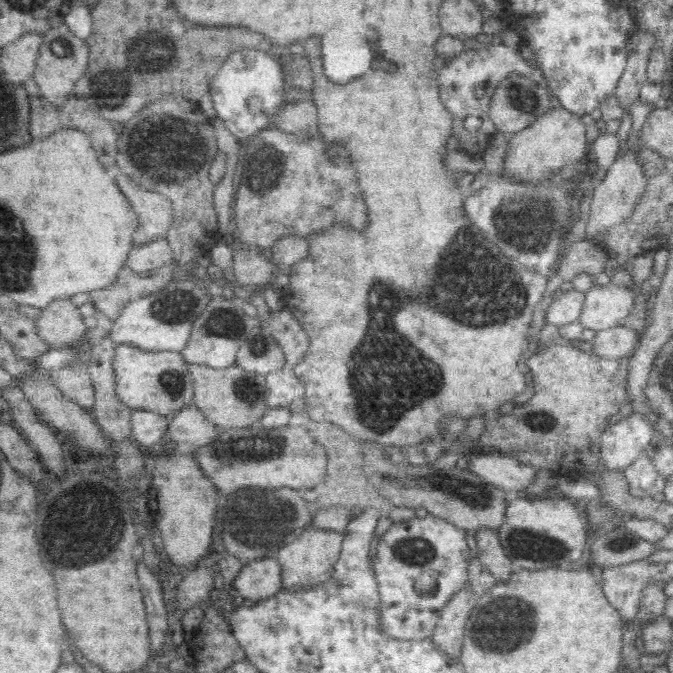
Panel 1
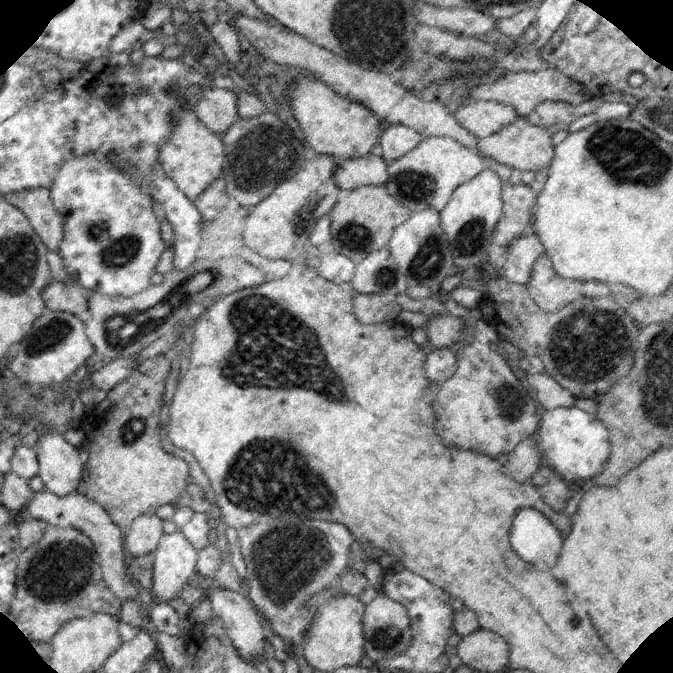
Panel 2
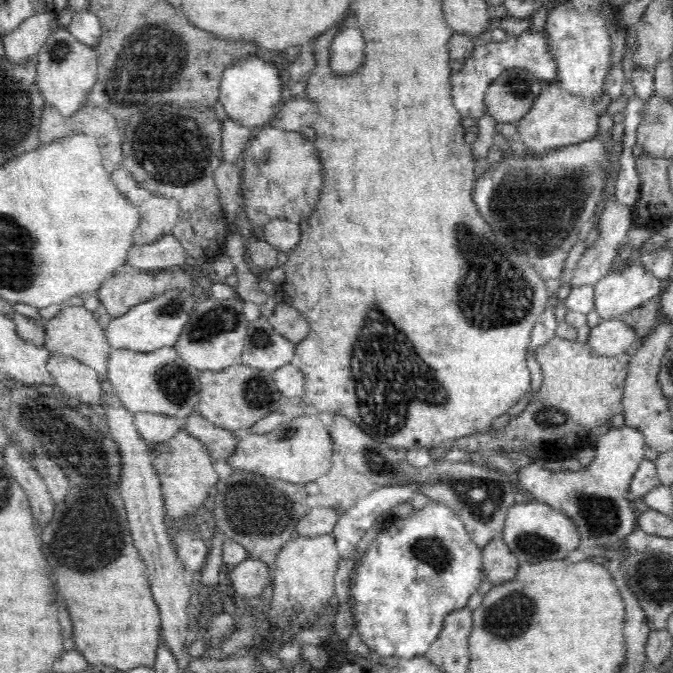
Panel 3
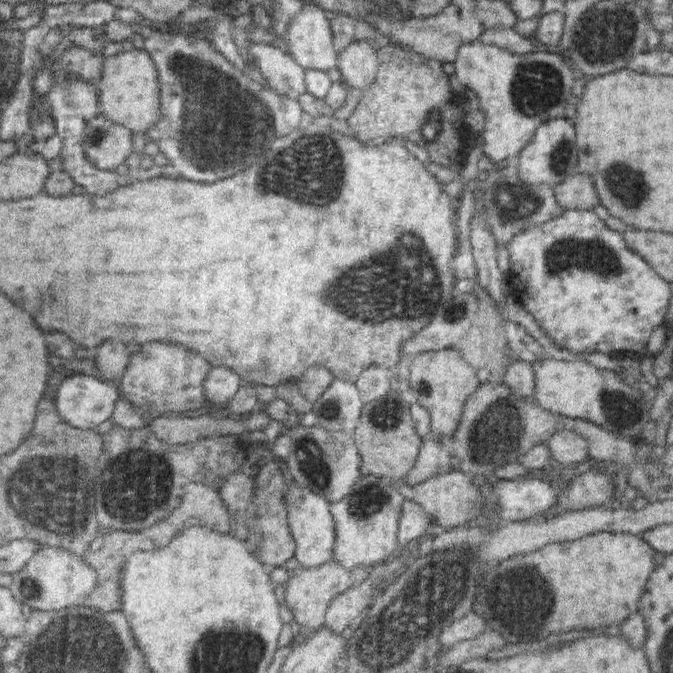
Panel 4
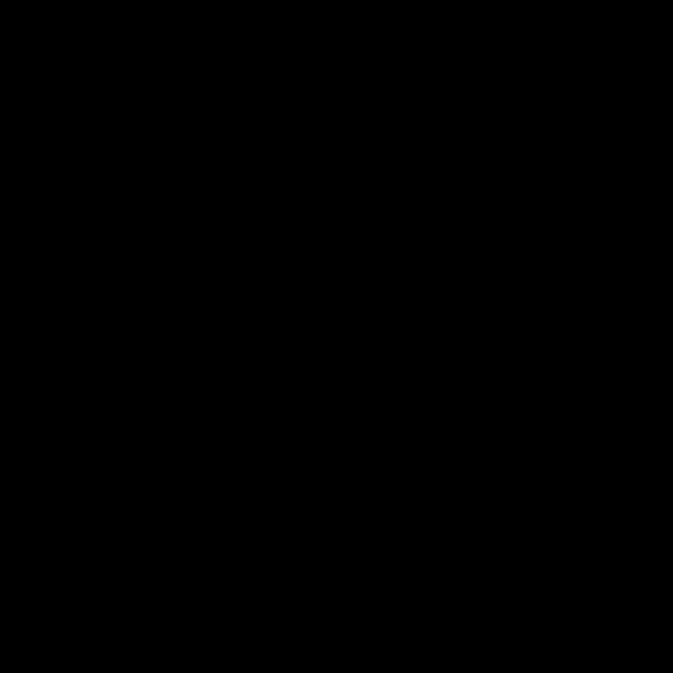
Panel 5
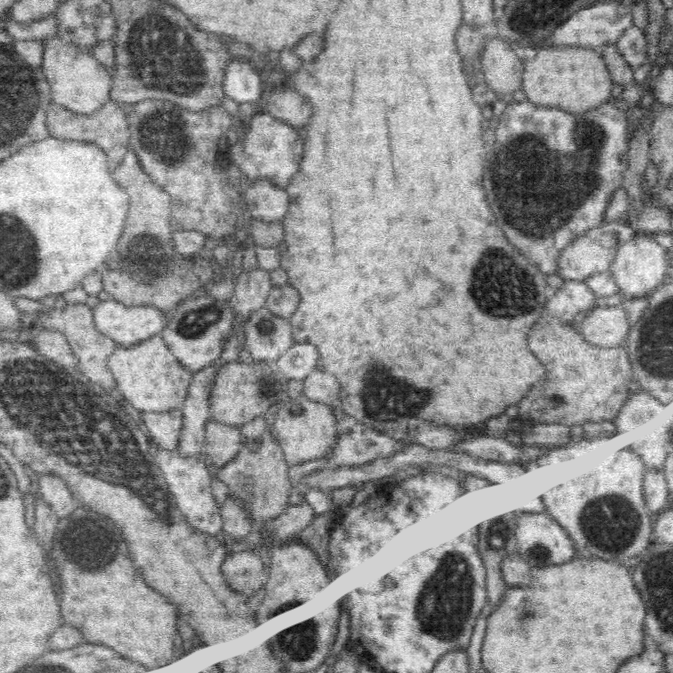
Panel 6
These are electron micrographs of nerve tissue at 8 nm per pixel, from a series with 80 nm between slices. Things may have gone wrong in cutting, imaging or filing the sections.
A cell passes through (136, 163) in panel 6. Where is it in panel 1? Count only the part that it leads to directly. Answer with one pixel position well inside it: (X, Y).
(156, 220)

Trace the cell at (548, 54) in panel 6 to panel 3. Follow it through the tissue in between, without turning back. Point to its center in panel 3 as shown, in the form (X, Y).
(558, 120)

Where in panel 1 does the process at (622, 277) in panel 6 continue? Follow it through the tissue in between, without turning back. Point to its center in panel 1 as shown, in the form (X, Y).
(605, 307)

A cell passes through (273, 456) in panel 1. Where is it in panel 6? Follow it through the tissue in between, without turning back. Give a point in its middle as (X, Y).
(305, 430)

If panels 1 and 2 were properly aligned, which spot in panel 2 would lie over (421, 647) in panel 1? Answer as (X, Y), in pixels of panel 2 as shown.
(53, 183)

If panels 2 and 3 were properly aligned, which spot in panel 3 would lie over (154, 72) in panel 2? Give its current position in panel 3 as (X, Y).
(271, 651)

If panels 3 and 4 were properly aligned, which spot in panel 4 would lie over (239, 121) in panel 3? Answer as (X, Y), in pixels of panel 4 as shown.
(113, 415)

